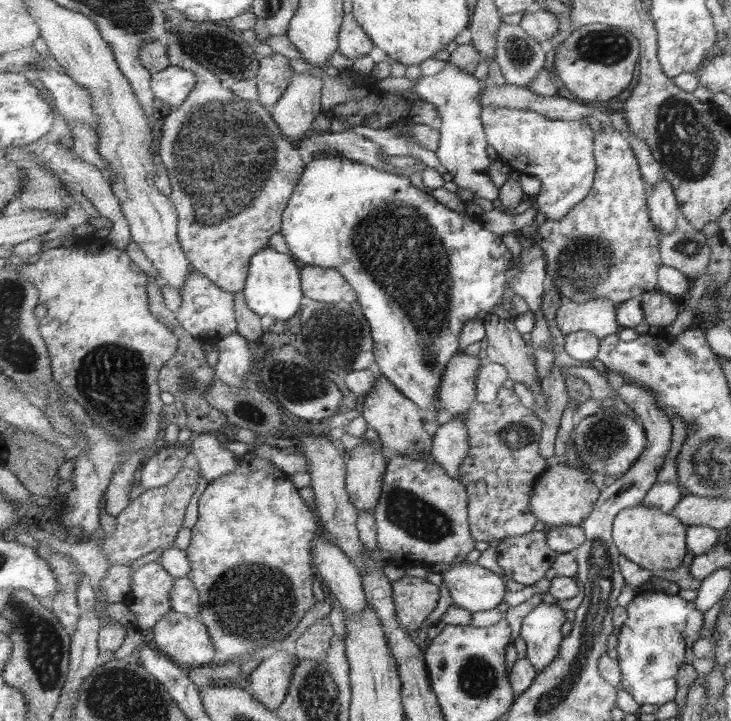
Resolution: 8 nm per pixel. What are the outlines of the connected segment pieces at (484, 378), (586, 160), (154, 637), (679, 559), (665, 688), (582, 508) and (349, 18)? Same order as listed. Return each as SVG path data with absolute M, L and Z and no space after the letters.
M497 362L481 367L477 375L477 398L479 402L492 404L499 391L510 383L509 370Z
M489 105L481 107L481 120L485 125L488 144L495 149L498 157L521 174L539 178L542 191L536 196L538 211L547 219L564 220L592 191L597 175L596 139L597 133L589 121L558 121L531 109L503 108Z
M177 611L165 614L149 633L148 640L169 659L194 667L212 664L217 654L204 621Z
M643 504L625 508L614 520L613 538L623 557L656 574L660 574L663 570L675 570L682 563L688 562L691 555L687 536L688 526L684 521L679 520L674 514Z
M644 592L636 594L625 606L628 618L618 634L618 662L622 672L623 689L641 705L674 702L677 696L677 672L688 662L685 630L703 630L703 613L694 601L676 593Z
M551 463L537 479L532 492L532 512L536 513L541 528L582 526L594 511L601 493L584 469L567 463Z
M353 11L347 13L340 30L339 51L341 54L354 62L357 57L369 54L375 45L372 37L368 35L368 32L365 32L356 16L353 16Z

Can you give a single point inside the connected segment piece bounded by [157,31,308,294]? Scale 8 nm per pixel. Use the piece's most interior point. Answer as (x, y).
(233, 173)

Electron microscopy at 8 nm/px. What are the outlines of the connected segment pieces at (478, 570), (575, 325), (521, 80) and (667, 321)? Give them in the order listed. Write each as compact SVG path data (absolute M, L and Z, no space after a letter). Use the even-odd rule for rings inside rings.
M476 562L459 563L441 576L453 602L472 613L496 609L507 594L507 581Z
M605 297L591 299L585 303L565 303L559 307L555 319L565 336L587 330L603 339L618 333L623 327L617 320L615 302Z
M503 23L495 33L496 62L506 84L529 87L547 62L547 52L520 24Z
M653 290L639 297L646 318L650 326L659 326L662 329L665 326L671 326L677 320L677 304L673 298L666 294L661 294L658 290Z

